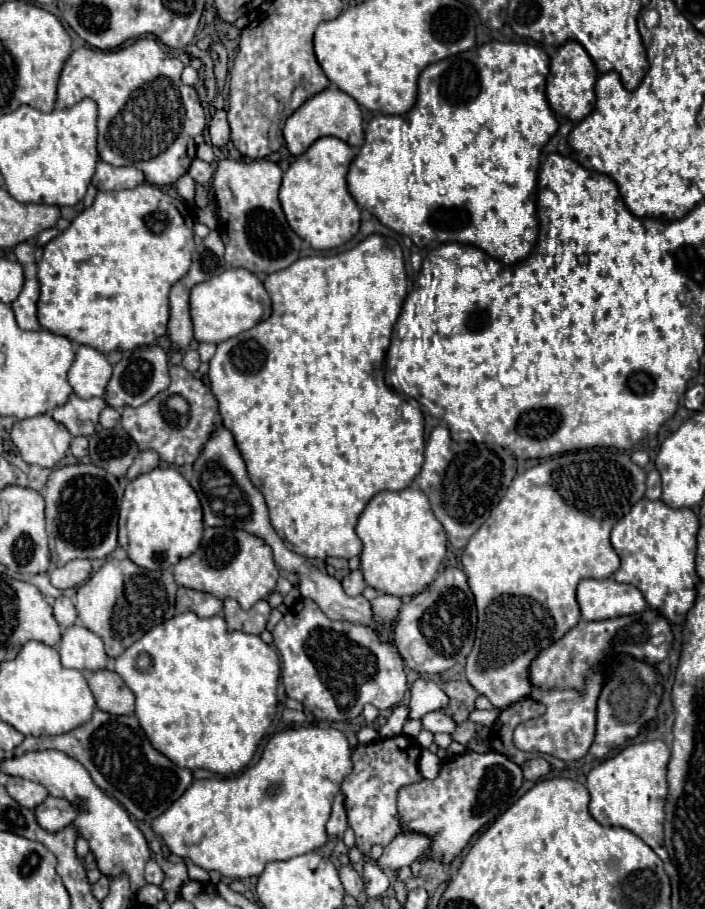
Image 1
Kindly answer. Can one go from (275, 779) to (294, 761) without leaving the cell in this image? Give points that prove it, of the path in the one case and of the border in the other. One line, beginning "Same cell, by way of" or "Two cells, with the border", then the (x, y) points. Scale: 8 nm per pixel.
Same cell, by way of (285, 758)

